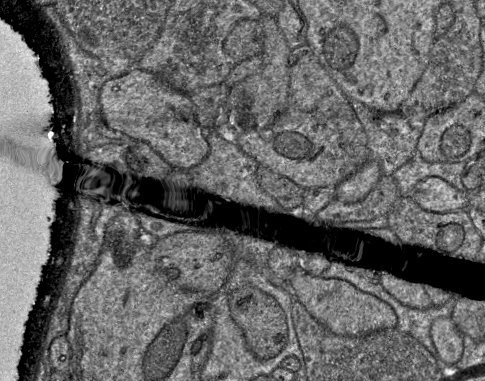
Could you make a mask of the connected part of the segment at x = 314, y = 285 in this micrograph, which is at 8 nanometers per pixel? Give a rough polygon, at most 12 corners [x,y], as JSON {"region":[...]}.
{"region":[[298,270],[288,288],[336,335],[396,327],[387,303]]}

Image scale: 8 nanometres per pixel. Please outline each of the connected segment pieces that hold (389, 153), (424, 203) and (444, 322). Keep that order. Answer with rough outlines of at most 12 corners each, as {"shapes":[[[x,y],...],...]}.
{"shapes":[[[350,102],[383,174],[417,156],[421,131],[401,111]],[[440,177],[420,181],[411,198],[424,210],[469,207],[468,194]],[[450,317],[433,321],[431,338],[446,365],[461,359],[464,335]]]}

